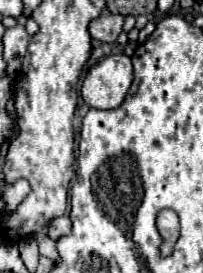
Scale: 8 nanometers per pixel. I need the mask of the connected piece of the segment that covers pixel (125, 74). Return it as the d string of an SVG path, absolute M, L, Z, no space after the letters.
M126 54L108 56L90 68L82 84L82 98L90 108L114 110L132 84L132 62Z

